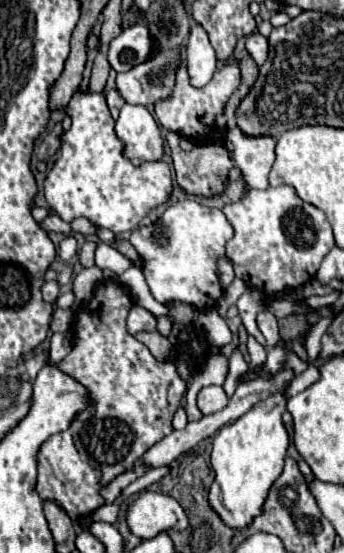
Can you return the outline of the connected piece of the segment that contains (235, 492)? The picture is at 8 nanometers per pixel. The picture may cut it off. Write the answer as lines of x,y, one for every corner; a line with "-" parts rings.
280,389
268,399
256,403
234,423
224,425
214,439
212,467
216,471
216,479
210,487
210,503
212,509
230,527
248,527
252,519
260,515
260,507
264,503
264,495
268,495
268,487
272,487
272,483
280,477
290,445
288,431
282,423
286,399
286,389

